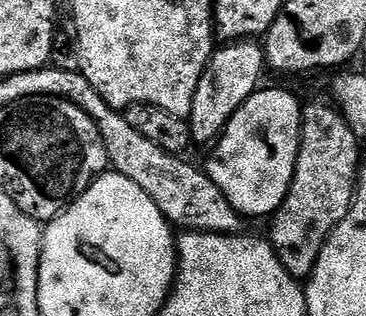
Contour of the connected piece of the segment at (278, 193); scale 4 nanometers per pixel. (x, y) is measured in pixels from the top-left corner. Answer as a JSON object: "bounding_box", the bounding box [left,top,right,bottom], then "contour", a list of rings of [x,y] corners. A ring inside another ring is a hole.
{"bounding_box":[207,87,302,217],"contour":[[[267,87],[258,89],[235,113],[235,117],[231,117],[231,121],[225,126],[225,132],[212,148],[213,160],[207,166],[211,181],[215,181],[219,189],[223,189],[223,197],[227,197],[227,201],[231,201],[233,208],[243,217],[269,217],[279,209],[289,192],[301,144],[302,100],[297,100],[291,92],[284,91],[281,87]]]}

